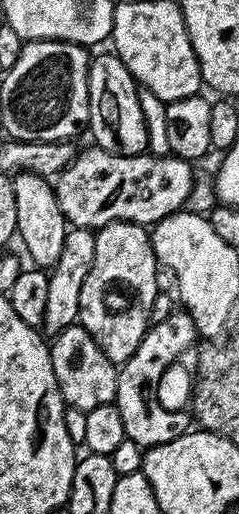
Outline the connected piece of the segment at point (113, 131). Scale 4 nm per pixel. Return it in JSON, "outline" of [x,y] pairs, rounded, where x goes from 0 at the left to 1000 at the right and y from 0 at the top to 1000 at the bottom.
{"outline":[[[477,105],[452,109],[389,107],[368,136],[368,237],[364,255],[385,255],[397,286],[498,304],[598,304],[619,296],[611,237],[594,230],[594,206],[577,206],[577,165],[544,136]]]}

